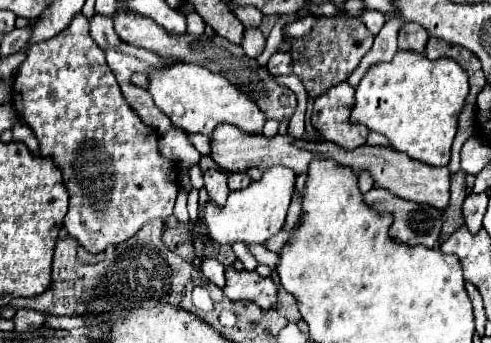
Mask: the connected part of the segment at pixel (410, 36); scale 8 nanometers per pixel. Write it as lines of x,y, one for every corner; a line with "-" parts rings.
406,23
400,29
398,47
404,49
404,51
422,53
426,49
426,41
428,41
428,31
422,25
418,25
418,23

